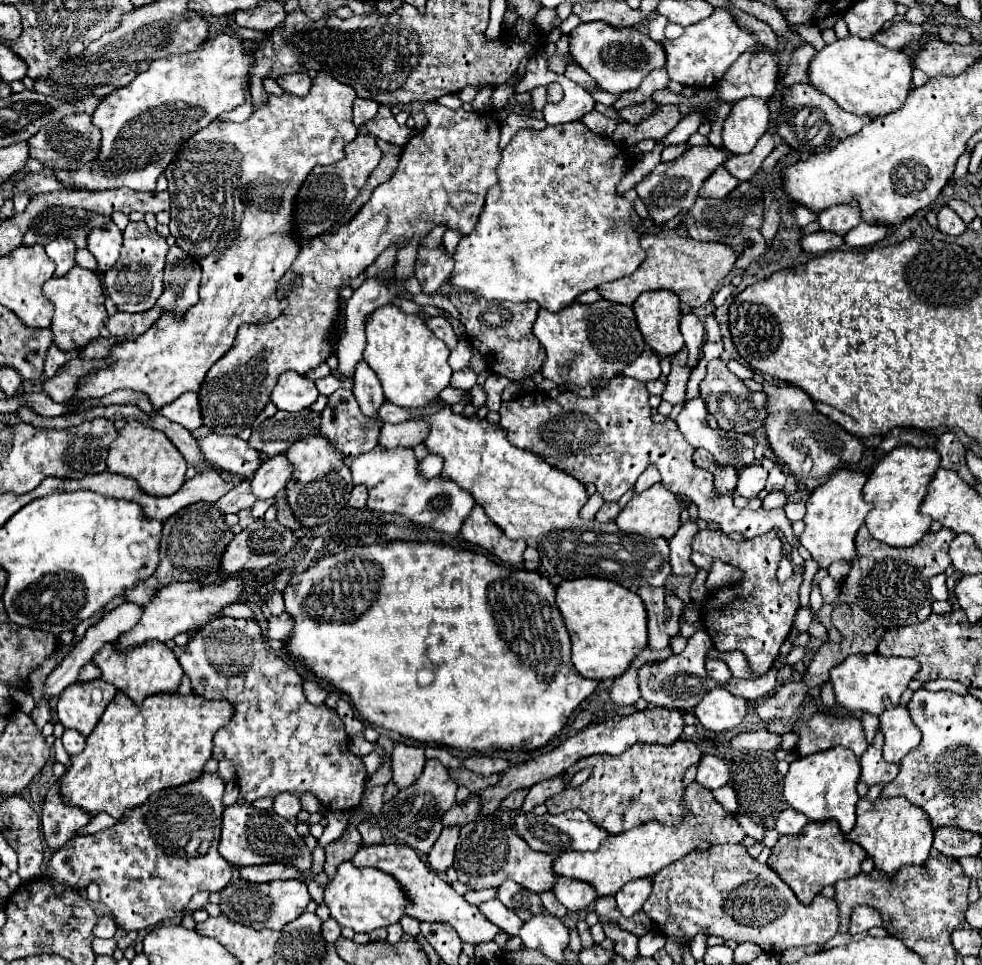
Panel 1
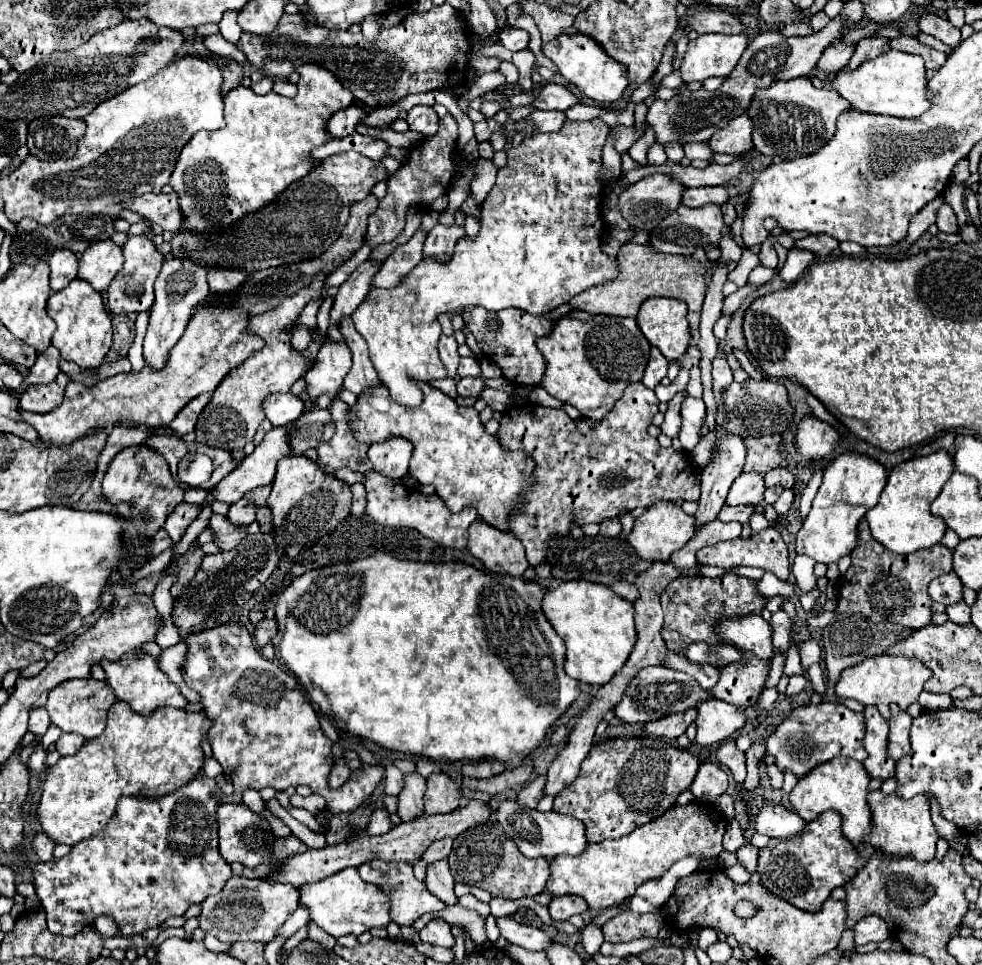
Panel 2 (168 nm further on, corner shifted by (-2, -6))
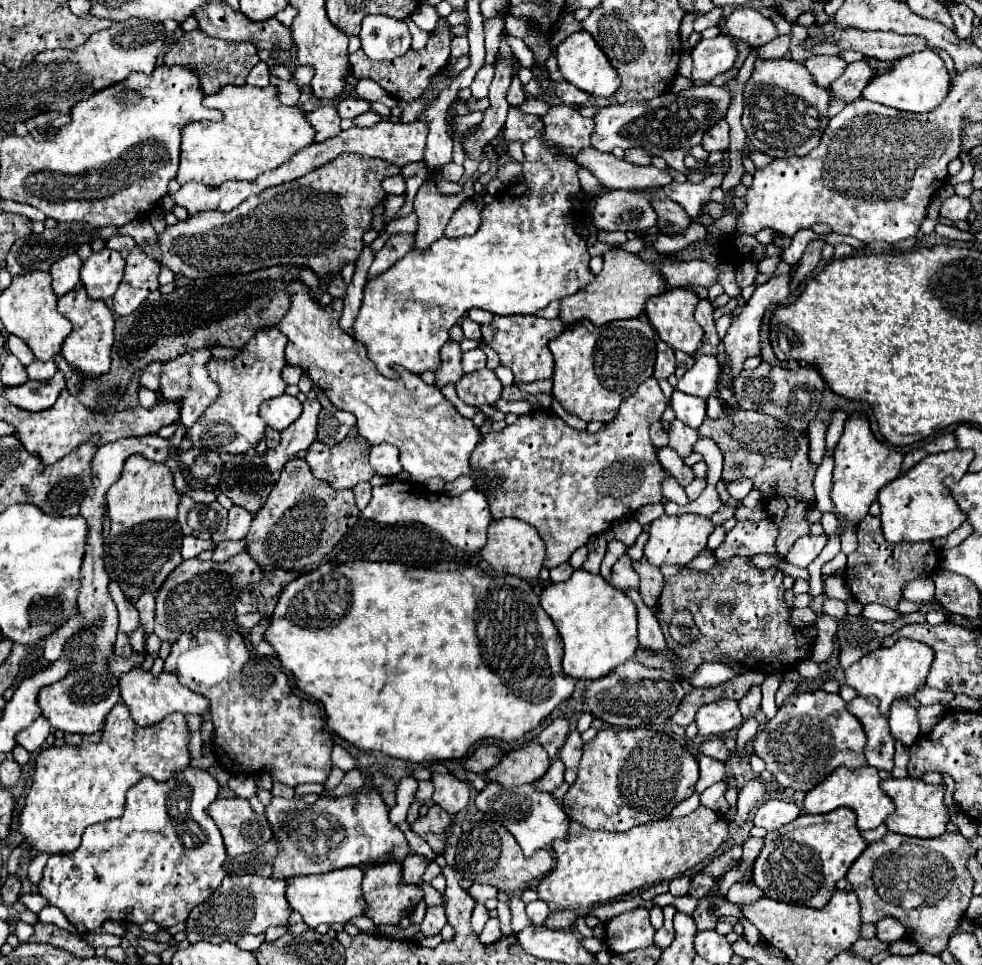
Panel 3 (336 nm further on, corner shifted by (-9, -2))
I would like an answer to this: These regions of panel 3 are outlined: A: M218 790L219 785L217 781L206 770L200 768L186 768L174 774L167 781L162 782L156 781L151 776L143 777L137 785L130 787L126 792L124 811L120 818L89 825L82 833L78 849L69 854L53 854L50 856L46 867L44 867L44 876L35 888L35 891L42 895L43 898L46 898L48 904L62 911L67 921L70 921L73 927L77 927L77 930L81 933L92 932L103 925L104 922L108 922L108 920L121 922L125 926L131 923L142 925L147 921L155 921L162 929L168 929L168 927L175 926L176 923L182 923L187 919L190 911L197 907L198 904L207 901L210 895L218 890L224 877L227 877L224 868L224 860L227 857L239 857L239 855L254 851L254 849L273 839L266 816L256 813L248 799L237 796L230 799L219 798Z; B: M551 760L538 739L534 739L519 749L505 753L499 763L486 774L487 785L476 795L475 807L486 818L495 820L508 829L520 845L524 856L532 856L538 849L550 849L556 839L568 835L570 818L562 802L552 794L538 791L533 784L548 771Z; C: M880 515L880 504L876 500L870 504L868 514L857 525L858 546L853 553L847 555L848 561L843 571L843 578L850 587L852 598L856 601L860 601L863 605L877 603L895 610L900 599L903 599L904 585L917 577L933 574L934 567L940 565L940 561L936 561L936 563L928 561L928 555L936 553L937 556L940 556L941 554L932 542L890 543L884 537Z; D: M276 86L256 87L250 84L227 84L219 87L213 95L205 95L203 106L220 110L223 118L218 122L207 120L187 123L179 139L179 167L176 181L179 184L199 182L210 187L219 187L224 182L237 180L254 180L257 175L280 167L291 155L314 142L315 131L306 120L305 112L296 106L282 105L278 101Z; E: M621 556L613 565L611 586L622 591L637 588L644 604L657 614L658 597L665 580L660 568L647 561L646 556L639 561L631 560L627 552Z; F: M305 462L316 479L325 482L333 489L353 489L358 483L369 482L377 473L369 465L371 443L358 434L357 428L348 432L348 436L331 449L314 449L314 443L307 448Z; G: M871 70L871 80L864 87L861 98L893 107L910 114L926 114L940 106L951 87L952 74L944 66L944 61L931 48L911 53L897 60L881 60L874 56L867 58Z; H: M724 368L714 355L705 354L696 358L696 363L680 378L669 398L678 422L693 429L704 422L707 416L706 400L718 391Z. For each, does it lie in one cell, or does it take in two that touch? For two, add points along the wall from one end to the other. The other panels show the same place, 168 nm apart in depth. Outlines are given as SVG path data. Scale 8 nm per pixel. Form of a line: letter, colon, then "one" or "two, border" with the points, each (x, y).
A: two, border (218, 798), (207, 807), (206, 813), (217, 826), (227, 856)
B: two, border (488, 782), (497, 782), (502, 786), (516, 786), (524, 783), (532, 784)
C: one
D: one
E: two, border (632, 560), (631, 567), (638, 576), (637, 587)
F: one
G: two, border (897, 60), (890, 71), (871, 78)
H: two, border (676, 388), (691, 394), (705, 400)

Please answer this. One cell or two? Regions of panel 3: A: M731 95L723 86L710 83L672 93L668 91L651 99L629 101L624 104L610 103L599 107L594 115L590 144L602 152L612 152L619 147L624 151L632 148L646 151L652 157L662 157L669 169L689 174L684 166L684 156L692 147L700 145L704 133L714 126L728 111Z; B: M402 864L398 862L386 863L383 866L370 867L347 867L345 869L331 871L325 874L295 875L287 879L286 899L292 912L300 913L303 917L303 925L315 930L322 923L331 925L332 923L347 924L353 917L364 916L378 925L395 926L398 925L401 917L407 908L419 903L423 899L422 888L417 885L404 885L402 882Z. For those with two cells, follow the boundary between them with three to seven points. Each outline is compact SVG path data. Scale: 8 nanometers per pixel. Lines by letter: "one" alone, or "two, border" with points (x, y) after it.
A: one
B: two, border (364, 869), (360, 883), (362, 898), (365, 903), (362, 908), (363, 915)

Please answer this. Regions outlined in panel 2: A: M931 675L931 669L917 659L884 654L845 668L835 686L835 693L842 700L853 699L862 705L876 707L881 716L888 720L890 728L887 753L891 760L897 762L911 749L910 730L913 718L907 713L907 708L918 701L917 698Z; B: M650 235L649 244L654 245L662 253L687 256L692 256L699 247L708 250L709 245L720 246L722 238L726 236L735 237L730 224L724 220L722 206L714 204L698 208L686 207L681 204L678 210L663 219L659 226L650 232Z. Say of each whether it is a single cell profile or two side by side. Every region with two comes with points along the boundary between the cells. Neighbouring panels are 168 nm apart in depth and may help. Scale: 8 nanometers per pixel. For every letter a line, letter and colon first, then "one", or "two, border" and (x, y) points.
A: two, border (906, 710), (902, 710), (893, 703), (889, 707), (890, 717), (887, 719)
B: one

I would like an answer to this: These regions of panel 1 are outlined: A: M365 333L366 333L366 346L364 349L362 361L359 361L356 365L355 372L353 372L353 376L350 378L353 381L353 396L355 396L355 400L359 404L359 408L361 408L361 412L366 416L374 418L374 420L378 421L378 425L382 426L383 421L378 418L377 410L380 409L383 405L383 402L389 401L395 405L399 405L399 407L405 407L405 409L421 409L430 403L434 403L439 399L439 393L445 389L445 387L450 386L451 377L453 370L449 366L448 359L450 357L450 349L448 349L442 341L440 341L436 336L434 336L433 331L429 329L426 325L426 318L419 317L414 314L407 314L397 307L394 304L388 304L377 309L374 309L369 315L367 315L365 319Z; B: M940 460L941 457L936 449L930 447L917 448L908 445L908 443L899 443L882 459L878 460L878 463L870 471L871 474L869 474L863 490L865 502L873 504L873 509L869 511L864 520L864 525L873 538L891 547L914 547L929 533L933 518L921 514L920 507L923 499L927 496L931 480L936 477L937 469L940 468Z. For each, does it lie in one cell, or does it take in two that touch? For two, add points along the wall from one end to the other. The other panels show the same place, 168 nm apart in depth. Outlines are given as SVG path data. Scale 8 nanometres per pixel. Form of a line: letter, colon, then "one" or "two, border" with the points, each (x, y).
A: two, border (362, 360), (367, 363), (378, 378), (386, 400)
B: one

